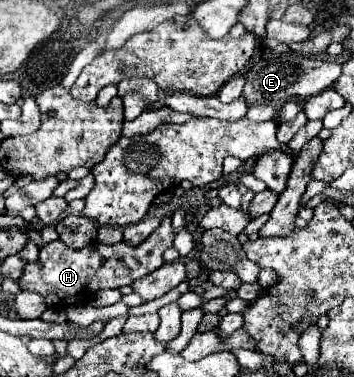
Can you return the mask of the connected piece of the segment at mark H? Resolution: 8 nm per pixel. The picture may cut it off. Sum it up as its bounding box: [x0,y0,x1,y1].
[19,217,175,307]

